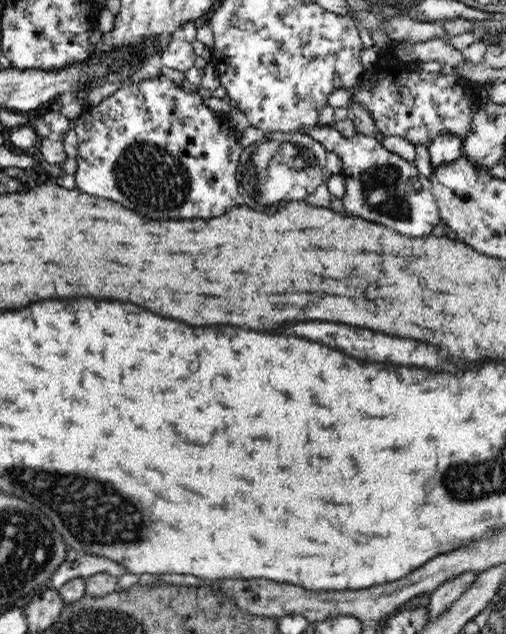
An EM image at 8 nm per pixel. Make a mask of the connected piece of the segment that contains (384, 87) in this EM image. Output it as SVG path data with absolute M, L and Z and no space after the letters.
M385 47L382 49L379 64L367 69L359 84L351 90L350 102L364 106L371 113L373 122L384 136L401 136L414 146L421 144L427 147L435 136L443 133L455 133L464 140L467 132L470 131L470 124L476 111L473 108L474 100L471 97L474 85L451 72L447 75L440 72L425 72L415 62L401 61L398 57L390 56Z

